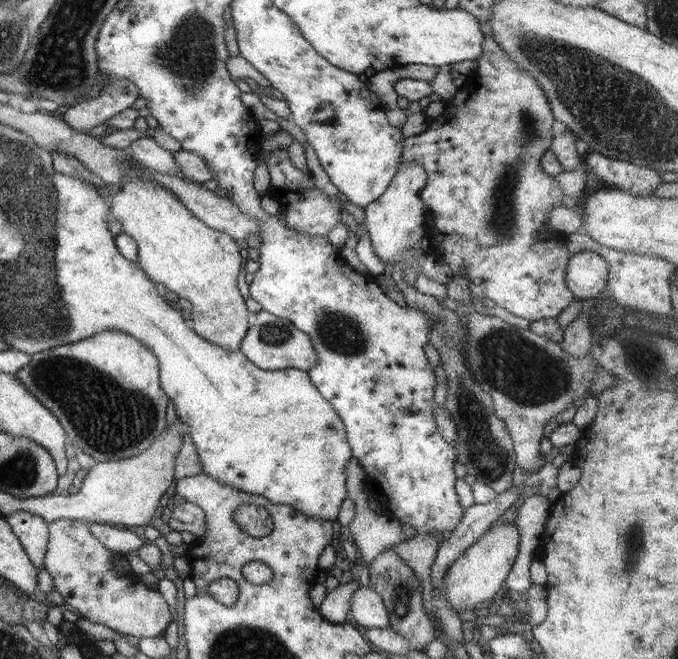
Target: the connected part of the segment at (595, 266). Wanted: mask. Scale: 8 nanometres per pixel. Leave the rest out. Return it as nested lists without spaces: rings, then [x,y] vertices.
[[[580,251],[568,260],[566,284],[576,299],[598,298],[607,289],[608,263],[594,251]]]

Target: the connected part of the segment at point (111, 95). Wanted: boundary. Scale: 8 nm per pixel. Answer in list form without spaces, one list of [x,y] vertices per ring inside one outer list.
[[[120,78],[101,91],[98,96],[82,100],[70,107],[63,116],[68,126],[82,134],[88,134],[94,126],[105,124],[116,114],[132,107],[137,99],[137,88]]]

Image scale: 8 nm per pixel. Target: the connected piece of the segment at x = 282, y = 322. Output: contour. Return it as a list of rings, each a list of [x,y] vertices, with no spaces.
[[[262,310],[255,314],[251,321],[239,348],[250,363],[262,371],[294,368],[308,372],[310,368],[314,368],[314,364],[318,361],[310,337],[294,327],[289,320],[278,318]]]

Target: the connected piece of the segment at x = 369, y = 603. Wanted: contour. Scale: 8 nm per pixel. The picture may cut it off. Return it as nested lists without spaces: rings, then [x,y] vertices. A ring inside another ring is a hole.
[[[358,586],[352,593],[350,614],[356,624],[369,628],[389,627],[388,611],[383,603],[383,596],[372,587]]]

